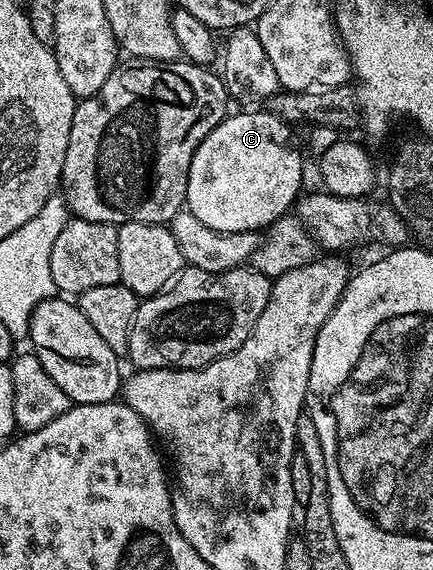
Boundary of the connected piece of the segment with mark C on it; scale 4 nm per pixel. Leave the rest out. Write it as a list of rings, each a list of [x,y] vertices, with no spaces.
[[[244,109],[241,115],[229,114],[198,145],[186,185],[186,209],[211,229],[236,234],[239,231],[263,232],[270,224],[293,210],[302,194],[304,159],[292,140],[293,128],[267,109]]]

